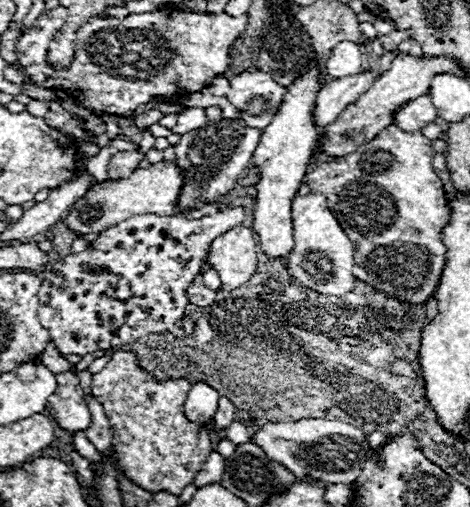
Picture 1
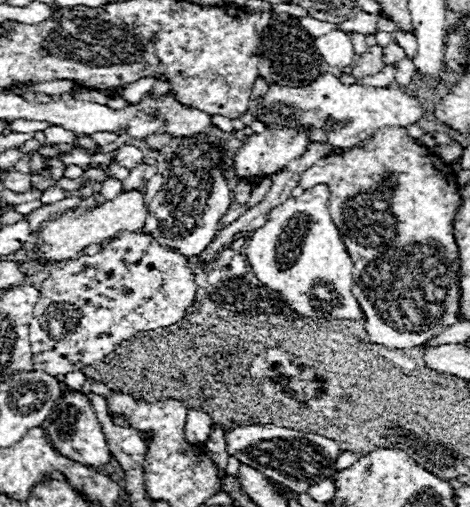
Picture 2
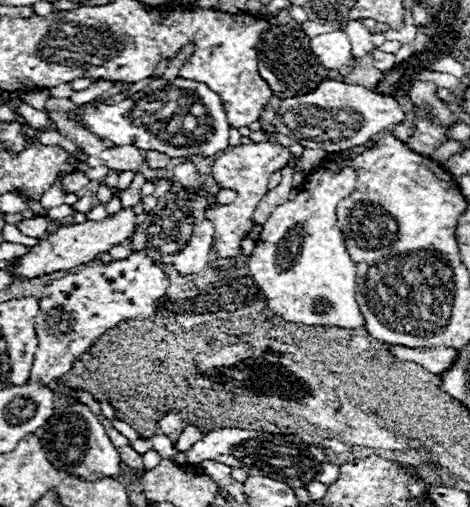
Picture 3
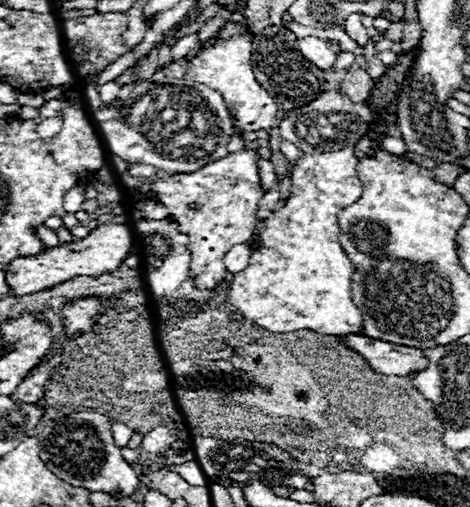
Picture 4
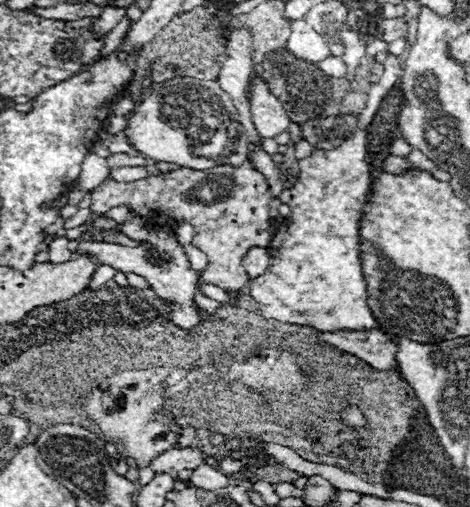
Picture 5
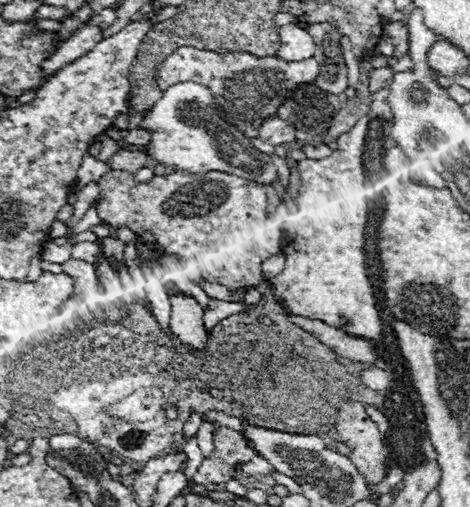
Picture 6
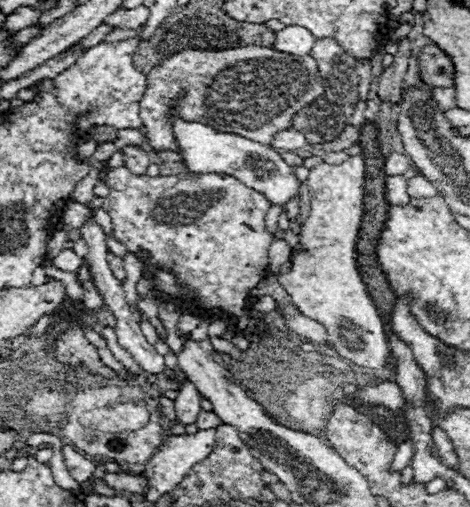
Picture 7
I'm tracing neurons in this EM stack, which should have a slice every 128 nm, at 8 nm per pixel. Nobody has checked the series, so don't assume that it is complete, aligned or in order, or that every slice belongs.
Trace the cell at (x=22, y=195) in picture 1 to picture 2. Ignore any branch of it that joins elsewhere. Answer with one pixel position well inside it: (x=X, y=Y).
(x=20, y=183)

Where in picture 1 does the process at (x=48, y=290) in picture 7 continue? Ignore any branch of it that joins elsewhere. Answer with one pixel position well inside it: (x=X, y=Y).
(x=153, y=191)

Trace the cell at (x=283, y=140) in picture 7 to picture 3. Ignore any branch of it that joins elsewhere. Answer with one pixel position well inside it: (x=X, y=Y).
(x=123, y=42)

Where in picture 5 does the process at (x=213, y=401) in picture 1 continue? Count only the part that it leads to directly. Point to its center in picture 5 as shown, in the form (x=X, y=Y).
(x=187, y=433)

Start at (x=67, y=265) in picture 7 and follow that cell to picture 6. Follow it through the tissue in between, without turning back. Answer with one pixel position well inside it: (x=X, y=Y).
(x=59, y=255)

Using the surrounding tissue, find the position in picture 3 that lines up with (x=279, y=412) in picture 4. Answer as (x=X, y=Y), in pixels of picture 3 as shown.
(x=289, y=409)

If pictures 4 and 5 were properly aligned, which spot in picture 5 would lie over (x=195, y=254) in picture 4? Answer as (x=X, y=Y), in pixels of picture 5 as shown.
(x=210, y=249)

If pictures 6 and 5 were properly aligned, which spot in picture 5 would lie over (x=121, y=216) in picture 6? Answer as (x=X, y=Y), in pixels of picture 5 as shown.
(x=125, y=214)

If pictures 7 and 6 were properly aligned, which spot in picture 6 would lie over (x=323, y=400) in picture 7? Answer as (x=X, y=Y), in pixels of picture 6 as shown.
(x=327, y=398)

